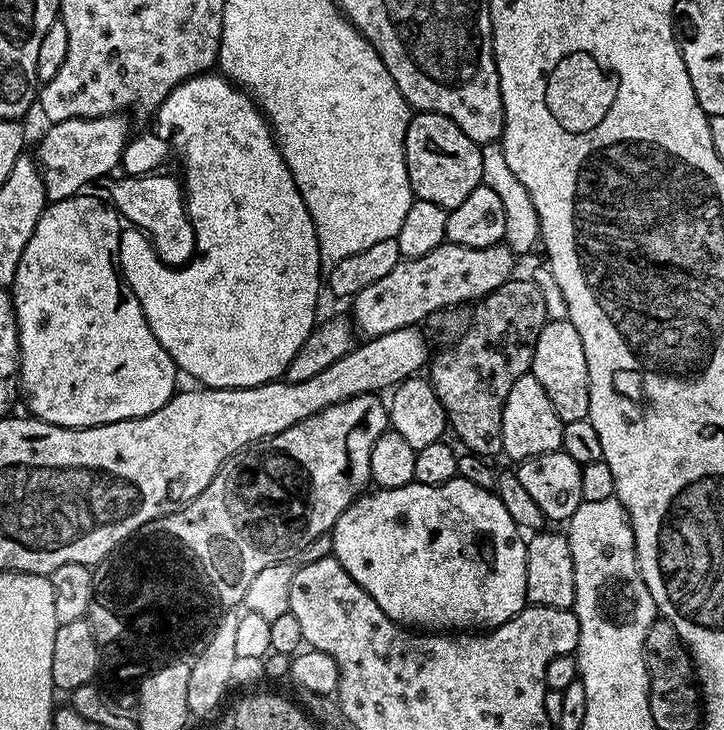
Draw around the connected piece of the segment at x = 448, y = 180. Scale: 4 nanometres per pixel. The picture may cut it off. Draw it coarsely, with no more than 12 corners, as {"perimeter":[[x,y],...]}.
{"perimeter":[[417,111],[404,161],[415,199],[452,209],[482,183],[481,145]]}

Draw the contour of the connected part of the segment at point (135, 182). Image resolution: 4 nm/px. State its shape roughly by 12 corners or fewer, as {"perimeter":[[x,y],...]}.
{"perimeter":[[162,173],[108,176],[121,217],[163,264],[195,253],[181,181]]}

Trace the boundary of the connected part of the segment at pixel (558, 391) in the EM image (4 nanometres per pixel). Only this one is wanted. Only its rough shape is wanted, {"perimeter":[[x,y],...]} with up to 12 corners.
{"perimeter":[[569,320],[538,334],[530,374],[564,425],[588,419],[582,338]]}

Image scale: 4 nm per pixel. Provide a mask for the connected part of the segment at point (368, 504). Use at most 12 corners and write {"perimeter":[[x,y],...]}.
{"perimeter":[[457,478],[361,494],[331,555],[412,630],[491,630],[526,540]]}

